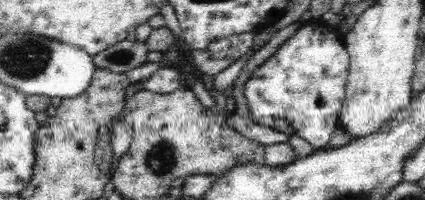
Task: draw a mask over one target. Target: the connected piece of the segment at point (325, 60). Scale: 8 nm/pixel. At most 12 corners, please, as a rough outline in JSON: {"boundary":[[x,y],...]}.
{"boundary":[[324,17],[244,84],[255,121],[333,137],[350,56]]}

